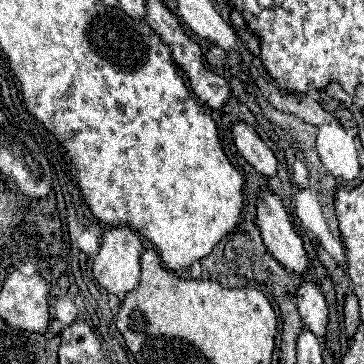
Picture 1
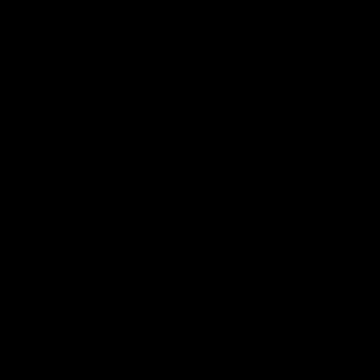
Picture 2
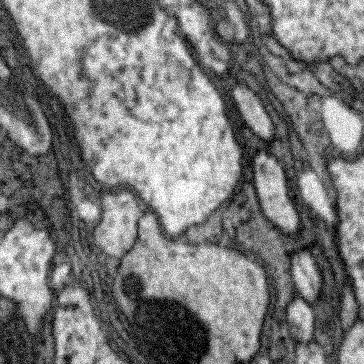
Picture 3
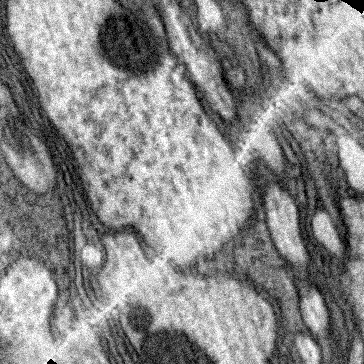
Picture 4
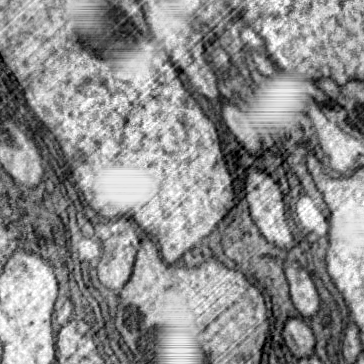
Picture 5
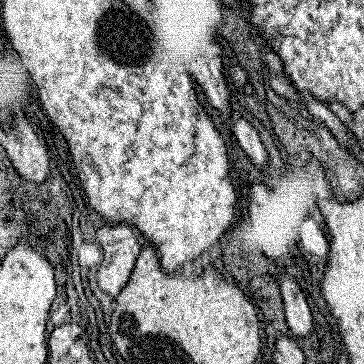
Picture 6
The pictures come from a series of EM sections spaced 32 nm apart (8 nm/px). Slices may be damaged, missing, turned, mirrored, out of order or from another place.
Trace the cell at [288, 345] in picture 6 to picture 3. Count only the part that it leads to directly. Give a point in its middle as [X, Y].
[300, 317]

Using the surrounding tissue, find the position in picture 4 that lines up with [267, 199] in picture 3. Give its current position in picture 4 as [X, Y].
[280, 237]

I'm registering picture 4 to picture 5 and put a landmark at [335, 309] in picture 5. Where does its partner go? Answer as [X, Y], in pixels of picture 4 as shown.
[342, 325]

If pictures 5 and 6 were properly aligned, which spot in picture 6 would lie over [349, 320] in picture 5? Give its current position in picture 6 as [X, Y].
[342, 346]

